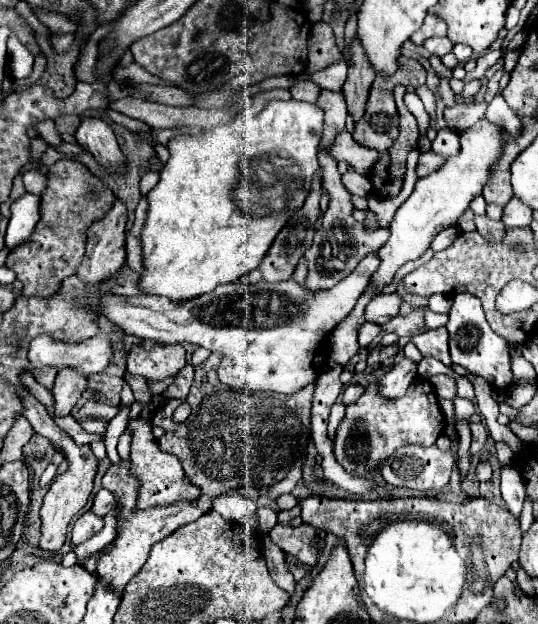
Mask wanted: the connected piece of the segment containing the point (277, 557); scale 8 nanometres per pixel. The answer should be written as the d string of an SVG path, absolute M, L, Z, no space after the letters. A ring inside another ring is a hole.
M258 530L262 536L263 546L266 546L266 560L268 560L268 570L270 570L270 576L272 580L282 588L286 590L290 596L294 594L294 588L296 588L296 580L292 576L292 572L288 572L286 568L286 562L284 562L284 552L274 546L268 534Z

